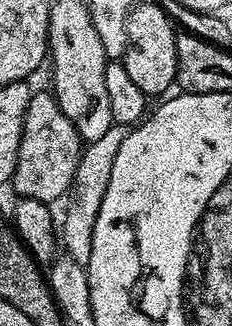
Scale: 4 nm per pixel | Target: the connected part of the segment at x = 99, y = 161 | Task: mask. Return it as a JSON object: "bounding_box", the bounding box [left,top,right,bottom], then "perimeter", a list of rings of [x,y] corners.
{"bounding_box":[59,125,127,266],"perimeter":[[[112,125],[100,139],[88,142],[81,150],[79,167],[73,176],[73,187],[68,194],[69,206],[65,209],[65,222],[60,222],[59,229],[63,234],[63,249],[68,256],[75,259],[75,263],[88,266],[91,259],[91,239],[95,231],[95,219],[99,219],[99,207],[103,203],[103,195],[107,195],[107,182],[111,179],[111,163],[115,163],[115,154],[119,151],[119,143],[123,143],[127,129],[124,125]]]}

